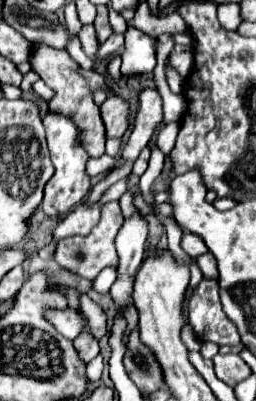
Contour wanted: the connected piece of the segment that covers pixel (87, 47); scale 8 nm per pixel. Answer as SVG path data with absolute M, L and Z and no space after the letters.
M82 26L82 30L78 32L78 38L80 38L80 44L82 44L82 50L86 52L86 56L96 56L98 52L98 42L96 42L96 34L94 34L94 26Z

